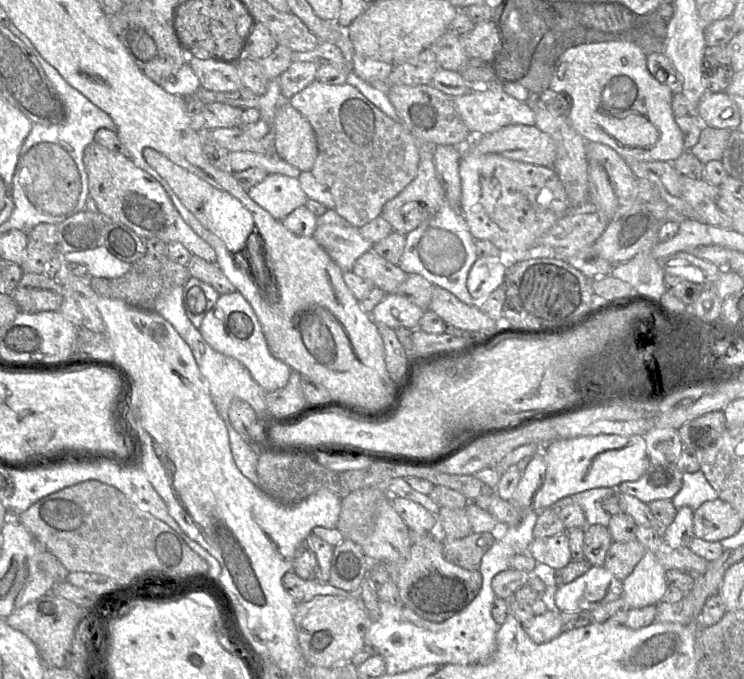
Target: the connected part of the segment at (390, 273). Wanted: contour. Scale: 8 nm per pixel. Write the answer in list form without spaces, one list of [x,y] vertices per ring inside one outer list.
[[[373,250],[364,253],[357,259],[352,272],[371,281],[375,287],[382,289],[387,294],[397,294],[398,288],[408,276],[398,265],[388,262]]]

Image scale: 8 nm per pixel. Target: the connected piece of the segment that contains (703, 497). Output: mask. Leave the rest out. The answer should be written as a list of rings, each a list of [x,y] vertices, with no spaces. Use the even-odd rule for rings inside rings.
[[[699,470],[694,473],[683,473],[682,487],[671,499],[671,502],[677,510],[687,506],[694,512],[702,503],[717,498],[716,491],[708,482],[704,473]]]

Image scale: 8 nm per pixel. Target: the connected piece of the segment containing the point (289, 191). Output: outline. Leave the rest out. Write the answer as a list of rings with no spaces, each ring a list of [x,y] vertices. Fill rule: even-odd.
[[[270,174],[248,191],[249,197],[278,221],[305,206],[308,197],[298,178]]]

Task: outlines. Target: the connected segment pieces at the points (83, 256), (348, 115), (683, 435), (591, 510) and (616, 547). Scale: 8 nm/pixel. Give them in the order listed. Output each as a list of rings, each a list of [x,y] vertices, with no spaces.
[[[105,245],[89,250],[66,253],[65,259],[68,263],[84,265],[88,273],[96,278],[119,278],[132,267],[132,264],[111,254]]]
[[[315,80],[289,102],[309,121],[316,136],[318,155],[311,173],[332,194],[333,210],[350,225],[360,229],[378,217],[384,205],[417,176],[420,155],[416,138],[400,121],[388,117],[352,84],[328,85]]]
[[[713,411],[685,422],[678,433],[683,448],[702,453],[713,446],[726,429],[723,411]]]
[[[594,488],[573,496],[565,497],[557,501],[552,509],[562,509],[570,503],[577,503],[583,510],[587,526],[600,524],[607,527],[612,517],[602,508],[602,502],[605,498],[617,495],[618,491],[614,488]]]
[[[638,540],[623,543],[613,541],[603,567],[623,581],[643,558],[645,551],[646,549]]]

